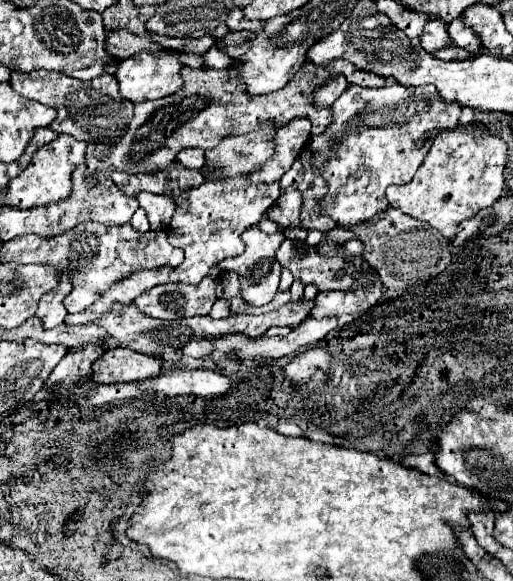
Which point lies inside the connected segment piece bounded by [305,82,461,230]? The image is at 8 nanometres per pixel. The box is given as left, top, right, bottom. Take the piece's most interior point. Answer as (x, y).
(378, 136)

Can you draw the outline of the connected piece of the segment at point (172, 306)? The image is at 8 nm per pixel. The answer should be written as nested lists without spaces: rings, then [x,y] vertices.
[[[209,276],[197,286],[161,284],[135,298],[135,306],[161,320],[177,320],[185,316],[205,316],[215,304],[215,280]]]

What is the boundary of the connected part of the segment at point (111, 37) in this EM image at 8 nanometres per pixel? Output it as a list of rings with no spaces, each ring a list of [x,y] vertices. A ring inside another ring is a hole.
[[[115,30],[115,32],[107,32],[107,44],[105,50],[109,50],[113,56],[117,56],[119,60],[133,56],[141,50],[149,50],[149,52],[161,52],[165,50],[163,46],[151,42],[149,38],[139,38],[127,30]]]

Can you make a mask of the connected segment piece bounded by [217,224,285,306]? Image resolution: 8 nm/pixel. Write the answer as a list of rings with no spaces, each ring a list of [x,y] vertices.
[[[249,226],[245,228],[245,232],[241,234],[241,240],[245,242],[245,252],[237,258],[229,258],[229,260],[221,260],[221,264],[217,264],[221,270],[233,270],[239,274],[239,282],[241,282],[241,296],[251,304],[251,306],[265,306],[273,300],[279,286],[279,278],[281,278],[281,266],[275,260],[275,252],[283,242],[283,232],[279,234],[263,234],[259,230],[259,226]]]

